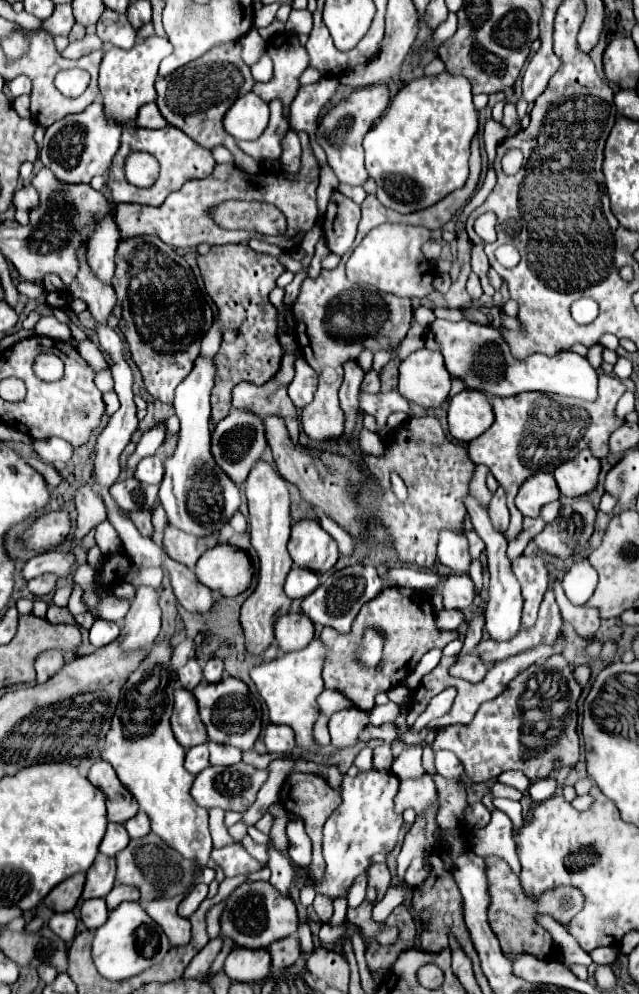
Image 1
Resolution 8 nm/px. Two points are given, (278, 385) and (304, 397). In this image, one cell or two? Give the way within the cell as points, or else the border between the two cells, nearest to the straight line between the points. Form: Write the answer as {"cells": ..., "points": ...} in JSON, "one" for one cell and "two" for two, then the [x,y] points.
{"cells":"two","points":[[296,351],[295,377],[288,387],[288,395],[297,408]]}

